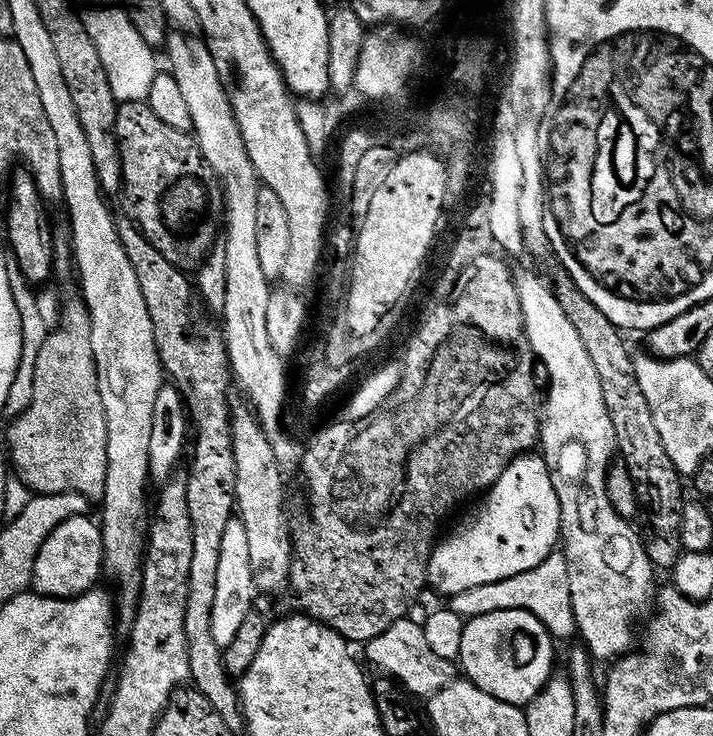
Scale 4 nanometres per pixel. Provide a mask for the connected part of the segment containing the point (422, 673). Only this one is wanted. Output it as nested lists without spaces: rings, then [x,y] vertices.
[[[405,618],[394,622],[394,626],[386,626],[382,634],[370,638],[363,645],[363,659],[380,668],[381,673],[392,677],[404,692],[413,697],[427,698],[434,695],[442,686],[446,686],[450,681],[457,679],[458,668],[453,661],[434,654],[426,643],[426,634],[419,623],[416,624],[412,618]]]

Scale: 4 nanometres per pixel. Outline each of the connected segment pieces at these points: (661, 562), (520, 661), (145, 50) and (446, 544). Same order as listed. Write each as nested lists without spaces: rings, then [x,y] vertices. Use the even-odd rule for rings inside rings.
[[[552,262],[548,274],[553,280],[550,284],[563,313],[575,330],[578,330],[578,335],[589,351],[591,361],[594,362],[603,401],[614,426],[618,456],[624,461],[636,491],[640,540],[644,543],[644,549],[653,566],[657,569],[672,570],[682,553],[680,512],[684,508],[686,497],[684,488],[680,485],[680,471],[676,469],[674,462],[670,462],[670,454],[666,454],[662,438],[658,438],[654,414],[650,414],[650,406],[646,406],[646,394],[642,394],[642,386],[638,386],[633,353],[628,353],[628,348],[620,337],[623,336],[621,329],[612,324],[610,318],[606,318],[606,314],[602,314],[602,310],[598,310],[598,306],[594,306],[590,298],[586,298],[586,294],[578,290],[578,286],[560,263]]]
[[[494,610],[465,623],[458,664],[463,675],[486,694],[507,704],[526,706],[553,675],[552,644],[553,636],[534,614],[526,610]]]
[[[123,7],[92,8],[83,13],[82,19],[88,27],[90,38],[102,58],[102,66],[108,75],[110,90],[117,98],[146,98],[156,83],[157,53],[134,30]]]
[[[542,455],[515,456],[481,500],[484,501],[476,513],[462,521],[445,540],[443,537],[430,554],[427,587],[441,592],[441,597],[470,590],[470,586],[482,586],[482,582],[498,582],[522,574],[522,570],[538,566],[557,547],[560,499],[553,473]]]

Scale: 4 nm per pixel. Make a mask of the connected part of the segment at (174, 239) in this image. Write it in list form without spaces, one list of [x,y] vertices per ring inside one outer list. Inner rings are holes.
[[[124,102],[116,109],[116,143],[120,146],[120,178],[122,197],[128,207],[127,219],[139,228],[150,246],[154,246],[154,250],[158,250],[166,262],[181,270],[199,268],[207,261],[209,252],[217,243],[225,210],[220,180],[200,153],[195,135],[191,131],[183,132],[166,126],[166,122],[162,122],[162,118],[158,118],[158,114],[154,114],[147,103]]]

